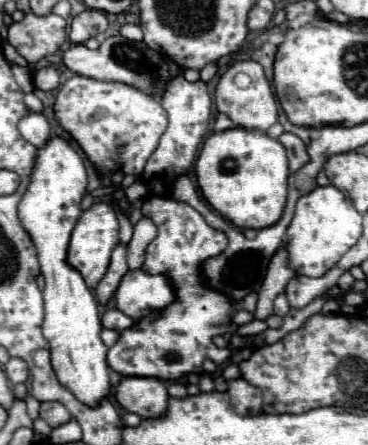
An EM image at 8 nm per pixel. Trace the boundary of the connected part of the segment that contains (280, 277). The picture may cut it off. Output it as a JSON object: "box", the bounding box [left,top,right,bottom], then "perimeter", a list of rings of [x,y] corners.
{"box":[253,245,297,319],"perimeter":[[[281,245],[279,251],[271,257],[271,263],[267,267],[267,275],[265,275],[263,285],[259,289],[259,303],[253,313],[255,319],[267,319],[269,315],[273,315],[275,297],[285,291],[289,279],[295,275],[297,273],[289,267],[289,253],[287,253],[285,245]]]}

